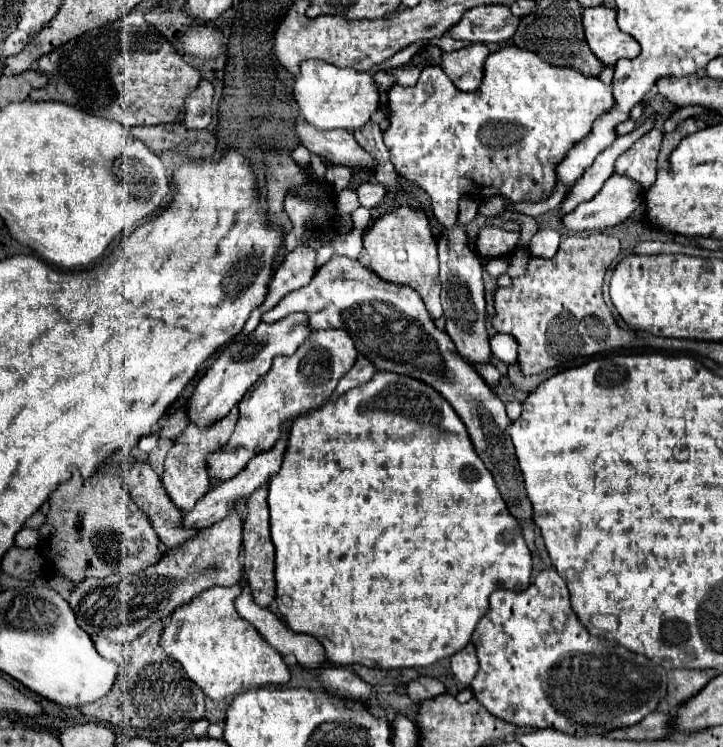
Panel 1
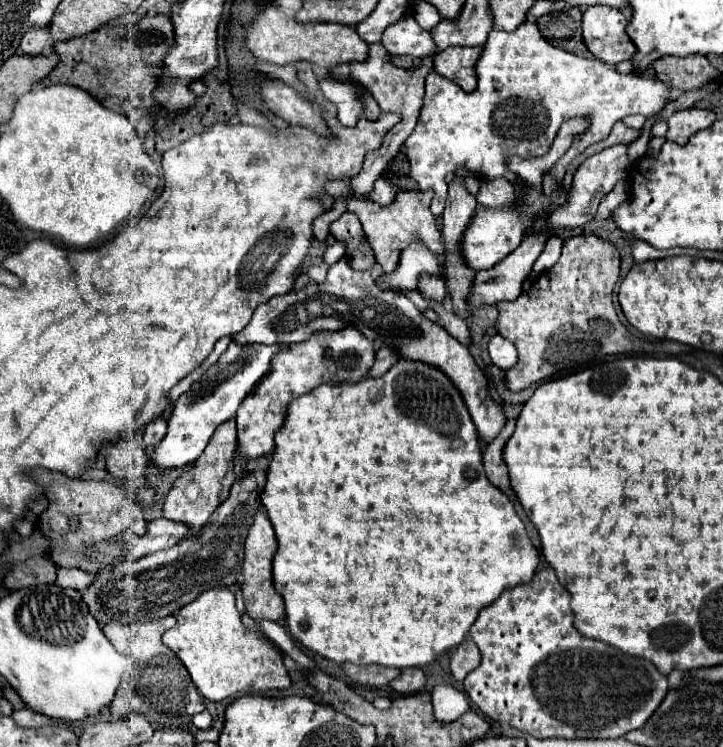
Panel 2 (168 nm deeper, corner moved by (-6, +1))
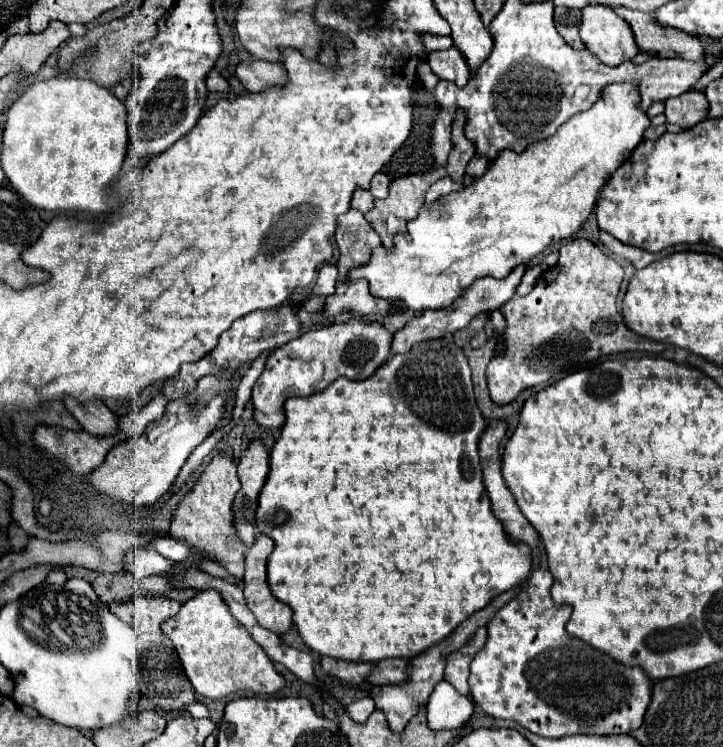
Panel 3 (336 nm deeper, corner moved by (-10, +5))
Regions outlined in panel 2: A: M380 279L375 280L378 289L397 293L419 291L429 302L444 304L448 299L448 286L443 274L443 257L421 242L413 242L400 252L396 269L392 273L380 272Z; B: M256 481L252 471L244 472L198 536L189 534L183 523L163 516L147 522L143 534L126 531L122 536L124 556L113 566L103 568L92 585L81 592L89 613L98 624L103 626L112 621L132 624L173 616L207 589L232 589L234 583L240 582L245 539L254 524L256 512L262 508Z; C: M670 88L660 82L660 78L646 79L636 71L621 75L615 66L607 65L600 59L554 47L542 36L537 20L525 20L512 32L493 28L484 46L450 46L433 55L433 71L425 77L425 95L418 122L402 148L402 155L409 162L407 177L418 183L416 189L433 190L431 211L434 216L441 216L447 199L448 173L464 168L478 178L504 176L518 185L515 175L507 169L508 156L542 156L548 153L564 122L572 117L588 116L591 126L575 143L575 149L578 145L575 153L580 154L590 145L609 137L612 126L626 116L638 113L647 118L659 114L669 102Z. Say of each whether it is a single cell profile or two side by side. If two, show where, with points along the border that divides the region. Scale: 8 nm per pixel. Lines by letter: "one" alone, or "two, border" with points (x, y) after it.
A: two, border (443, 274), (423, 273), (418, 280), (419, 290)
B: two, border (188, 534), (169, 548), (152, 552), (135, 560), (121, 560)
C: two, border (483, 46), (473, 65), (476, 85), (471, 91), (462, 89), (442, 74), (433, 70)

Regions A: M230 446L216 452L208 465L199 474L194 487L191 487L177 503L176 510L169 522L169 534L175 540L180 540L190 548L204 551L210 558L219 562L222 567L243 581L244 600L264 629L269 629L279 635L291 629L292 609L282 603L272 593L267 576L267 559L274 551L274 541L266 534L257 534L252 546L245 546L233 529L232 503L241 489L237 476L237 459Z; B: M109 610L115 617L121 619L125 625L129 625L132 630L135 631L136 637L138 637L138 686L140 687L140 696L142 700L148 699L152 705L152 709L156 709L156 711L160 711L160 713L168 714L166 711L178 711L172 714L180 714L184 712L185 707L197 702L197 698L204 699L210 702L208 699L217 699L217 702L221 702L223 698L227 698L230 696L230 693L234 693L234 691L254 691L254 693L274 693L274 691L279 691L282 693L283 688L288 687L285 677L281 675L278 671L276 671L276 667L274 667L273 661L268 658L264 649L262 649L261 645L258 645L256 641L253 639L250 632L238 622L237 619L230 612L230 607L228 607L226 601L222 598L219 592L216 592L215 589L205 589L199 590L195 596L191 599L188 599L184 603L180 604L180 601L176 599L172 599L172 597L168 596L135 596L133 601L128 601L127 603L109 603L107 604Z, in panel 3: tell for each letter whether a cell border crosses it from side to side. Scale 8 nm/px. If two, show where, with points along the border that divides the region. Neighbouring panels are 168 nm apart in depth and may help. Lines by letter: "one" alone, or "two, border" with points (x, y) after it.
A: two, border (248, 547), (244, 554), (242, 580)
B: two, border (181, 604), (177, 611), (160, 627), (177, 652), (183, 672), (193, 691), (198, 696)

